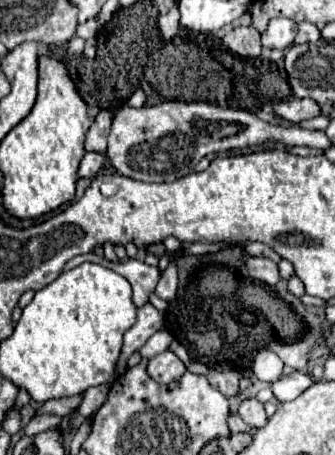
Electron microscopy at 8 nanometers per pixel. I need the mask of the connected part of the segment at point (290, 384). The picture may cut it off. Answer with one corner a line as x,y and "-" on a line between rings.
290,372
290,374
282,376
280,380
272,382
272,392
278,402
288,402
288,400
294,400
296,396
300,396
314,382
316,380
312,380
304,372

